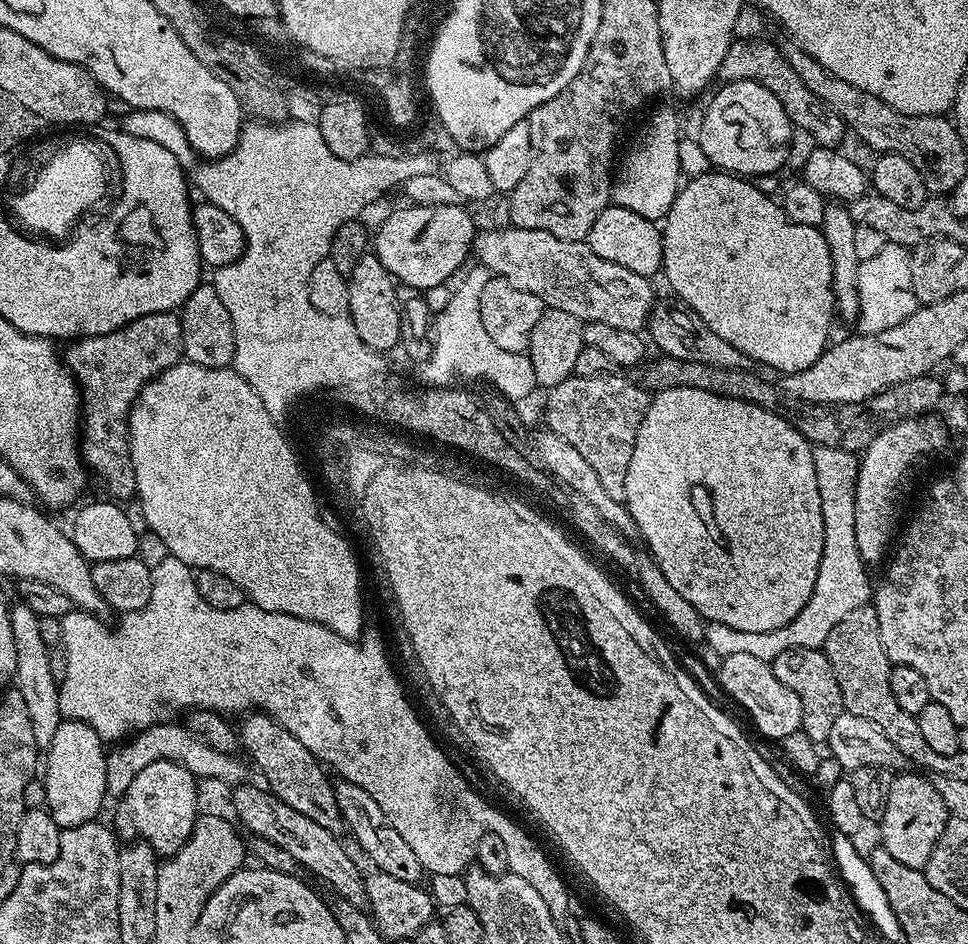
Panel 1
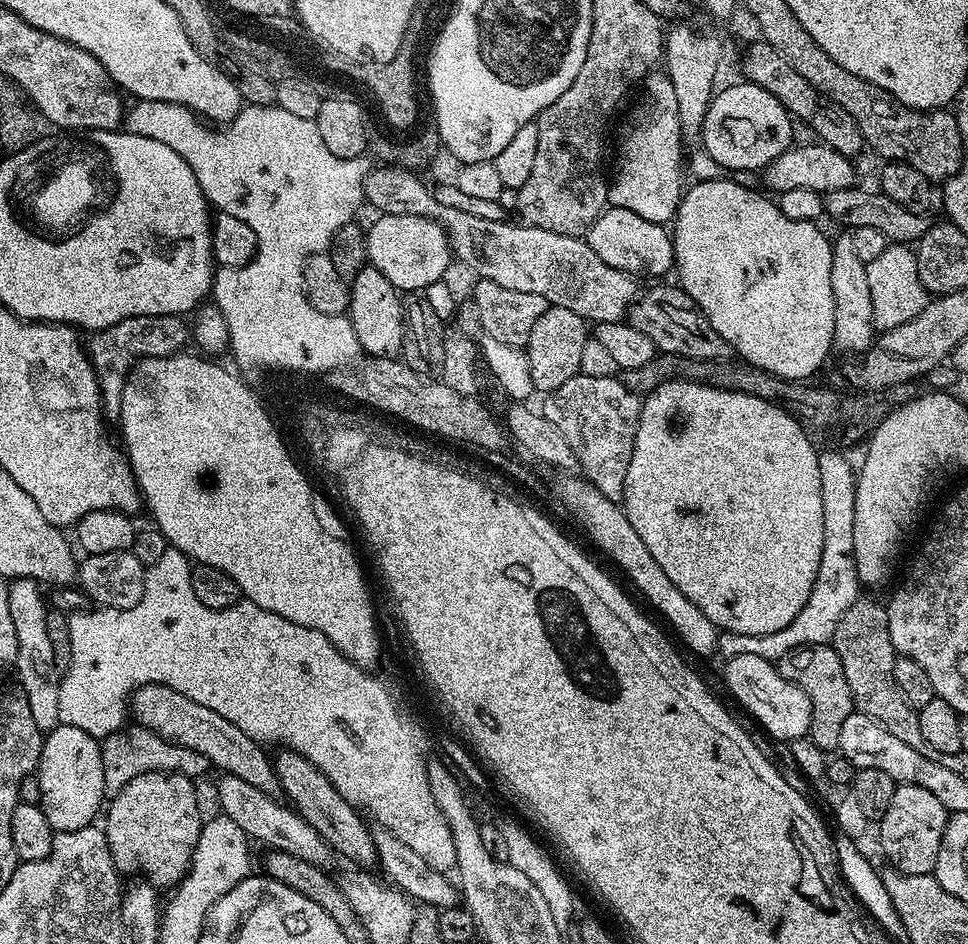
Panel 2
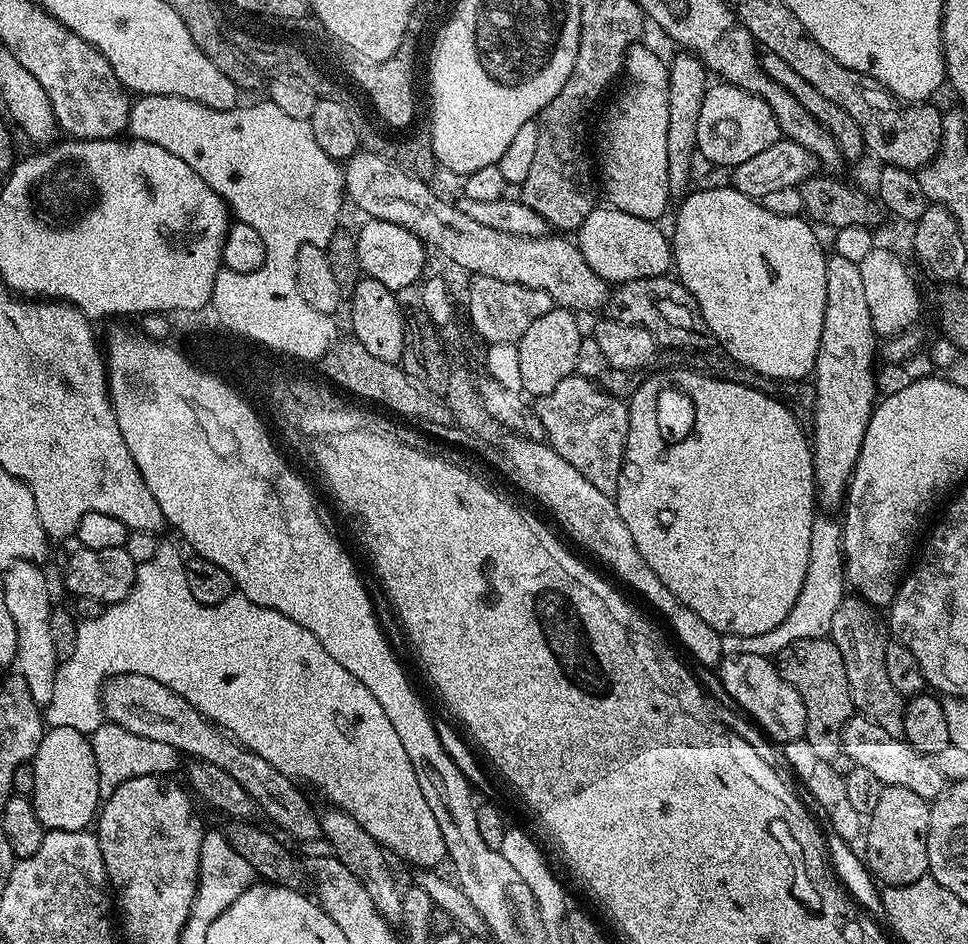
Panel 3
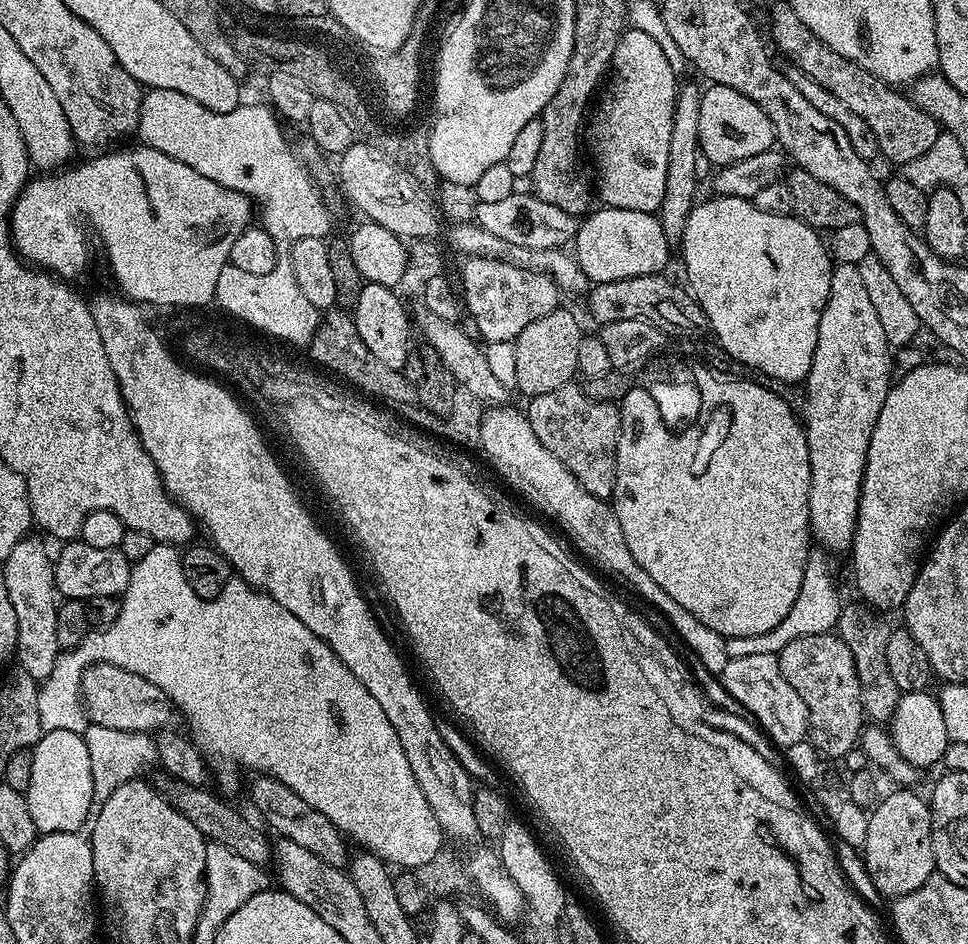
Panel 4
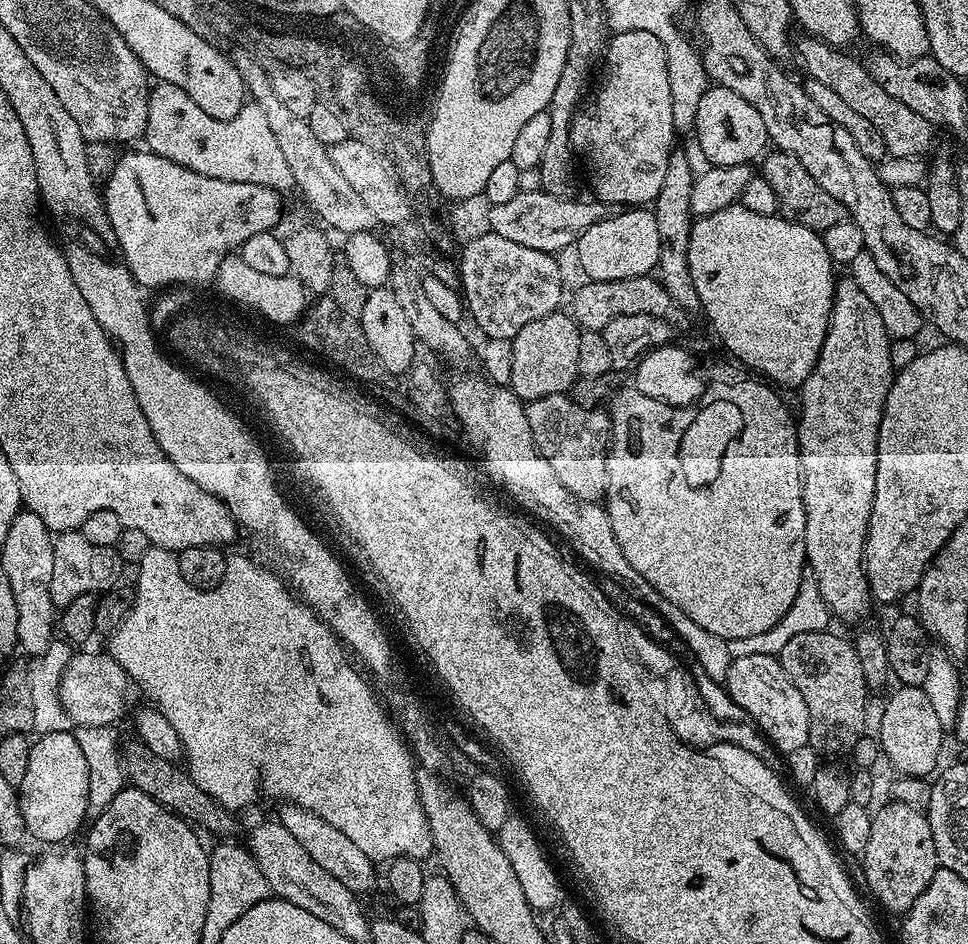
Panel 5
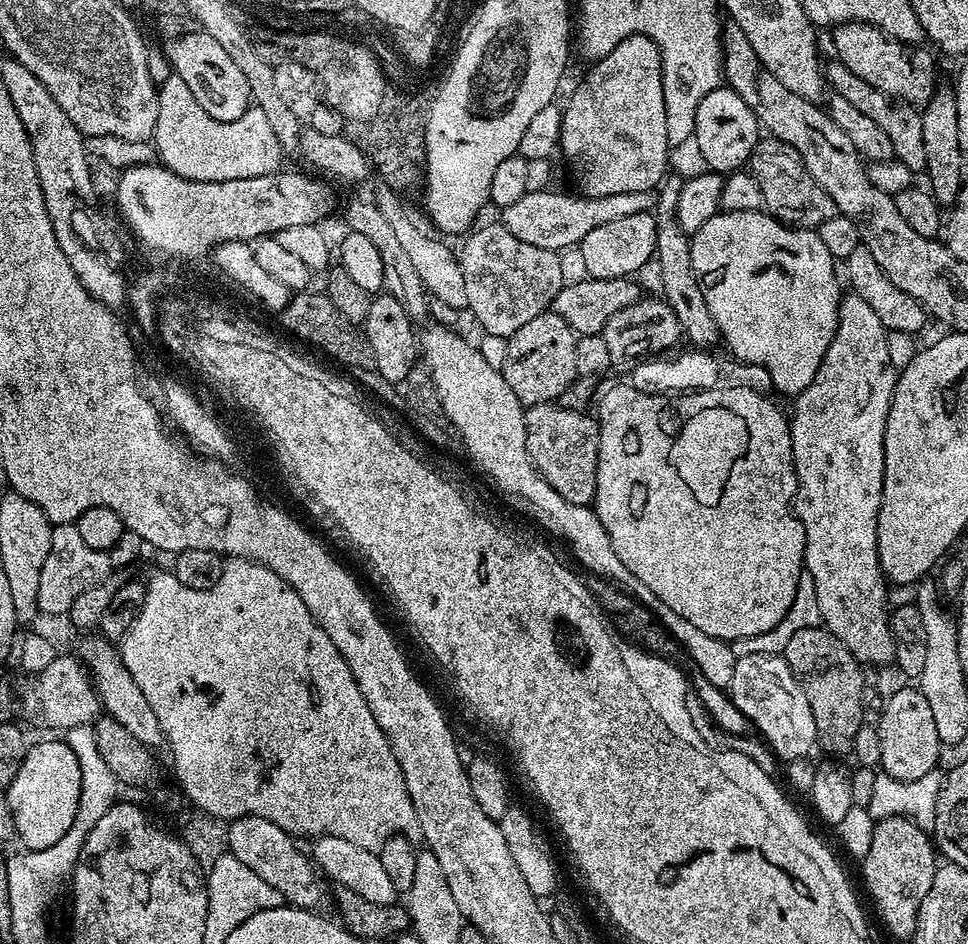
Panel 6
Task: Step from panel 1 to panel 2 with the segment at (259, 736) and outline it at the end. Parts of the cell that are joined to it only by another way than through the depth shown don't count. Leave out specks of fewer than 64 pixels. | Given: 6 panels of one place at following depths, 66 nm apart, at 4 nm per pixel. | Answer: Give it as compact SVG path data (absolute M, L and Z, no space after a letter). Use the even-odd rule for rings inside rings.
M291 750L277 752L280 753L274 756L274 767L280 783L279 791L284 792L283 799L303 820L310 822L310 826L314 826L318 834L322 834L324 841L332 847L333 853L340 855L341 852L346 859L353 860L356 863L353 865L356 866L375 865L377 863L376 847L372 841L371 827L367 823L364 825L360 818L361 813L354 807L353 801L347 796L338 794L330 778L326 778L326 774L322 774L322 770L302 754Z

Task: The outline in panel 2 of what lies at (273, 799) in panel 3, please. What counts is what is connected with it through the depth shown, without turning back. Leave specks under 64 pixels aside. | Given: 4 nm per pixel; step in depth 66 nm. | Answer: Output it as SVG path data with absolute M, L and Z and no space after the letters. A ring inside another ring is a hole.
M144 684L136 689L130 697L130 716L141 728L148 728L162 738L174 742L178 746L186 746L190 750L198 750L208 759L213 769L234 774L250 786L258 786L264 792L275 793L280 783L270 756L263 752L257 741L251 740L230 718L222 718L210 706L202 706L202 702L194 702L194 698L186 698L186 694L178 694L170 686L161 684Z

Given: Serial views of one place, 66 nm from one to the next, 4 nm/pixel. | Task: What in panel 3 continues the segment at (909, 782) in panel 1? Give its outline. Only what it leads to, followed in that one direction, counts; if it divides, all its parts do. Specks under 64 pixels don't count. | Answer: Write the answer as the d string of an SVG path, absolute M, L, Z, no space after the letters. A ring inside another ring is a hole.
M885 787L882 798L878 798L878 806L874 806L867 824L868 856L866 854L866 863L881 885L909 884L925 879L929 875L928 843L932 826L932 809L929 801L914 794L914 790Z

